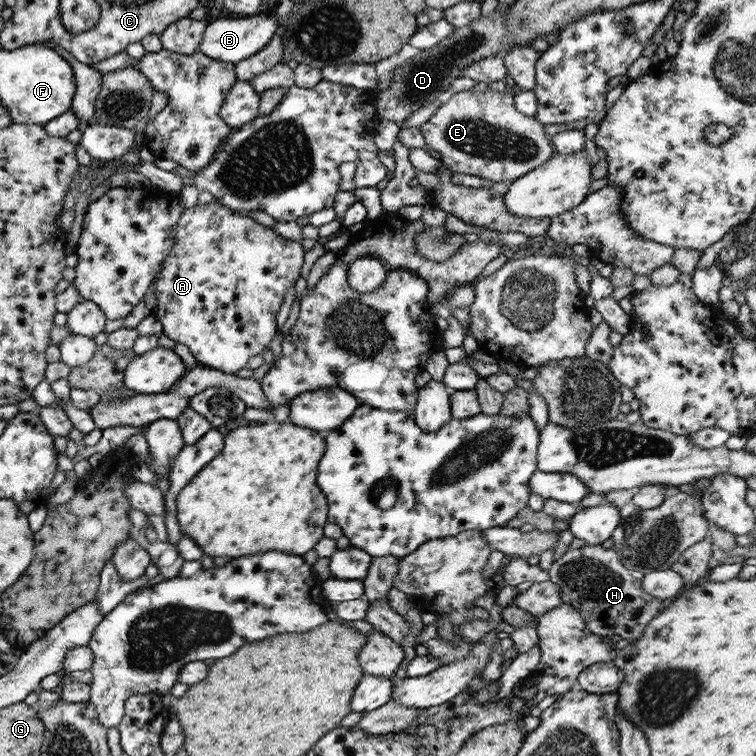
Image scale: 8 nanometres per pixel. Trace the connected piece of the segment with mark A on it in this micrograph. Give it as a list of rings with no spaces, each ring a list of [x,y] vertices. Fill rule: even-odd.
[[[216,200],[206,205],[196,204],[192,208],[184,207],[176,230],[173,248],[166,256],[162,264],[162,270],[155,281],[157,302],[152,315],[161,321],[163,334],[175,340],[175,342],[186,345],[190,349],[199,366],[220,370],[226,374],[235,374],[248,364],[250,358],[261,354],[268,344],[274,340],[274,335],[277,333],[276,314],[283,308],[284,305],[282,303],[289,299],[296,280],[300,278],[300,268],[304,264],[306,252],[301,242],[291,238],[284,238],[274,229],[259,224],[241,211],[226,208],[226,206],[222,206]]]

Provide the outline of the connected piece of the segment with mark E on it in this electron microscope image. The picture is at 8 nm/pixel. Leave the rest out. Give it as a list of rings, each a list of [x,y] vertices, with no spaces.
[[[487,89],[484,92],[481,91],[461,91],[454,94],[447,95],[446,99],[442,102],[440,107],[436,110],[436,113],[432,115],[430,120],[426,124],[420,126],[420,133],[422,133],[422,147],[426,152],[430,152],[432,155],[439,157],[441,162],[450,170],[465,175],[480,177],[484,180],[489,180],[492,183],[511,183],[518,178],[529,174],[531,170],[537,169],[538,166],[544,165],[555,153],[553,145],[550,144],[546,134],[544,132],[544,126],[536,121],[530,115],[521,114],[515,107],[514,98],[510,94],[505,94],[504,91],[498,92],[491,89]]]

